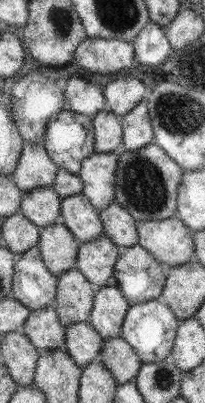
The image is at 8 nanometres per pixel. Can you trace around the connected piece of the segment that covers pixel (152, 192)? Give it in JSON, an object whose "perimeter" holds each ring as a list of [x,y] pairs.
{"perimeter":[[[153,141],[138,150],[119,149],[114,200],[135,220],[162,220],[176,216],[176,197],[182,170]]]}

